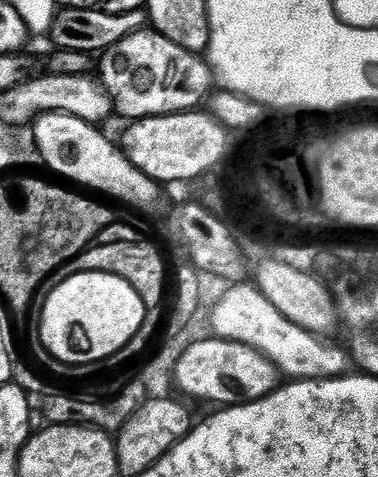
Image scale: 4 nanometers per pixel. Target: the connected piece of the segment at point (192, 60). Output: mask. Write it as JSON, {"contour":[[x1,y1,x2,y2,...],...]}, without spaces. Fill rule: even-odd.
{"contour":[[156,30,136,32,111,46,100,57,99,72,100,68,100,83,112,96,116,111,122,112,129,122,200,109,201,103,210,99,215,88,213,70,198,53,175,46,175,42]]}

